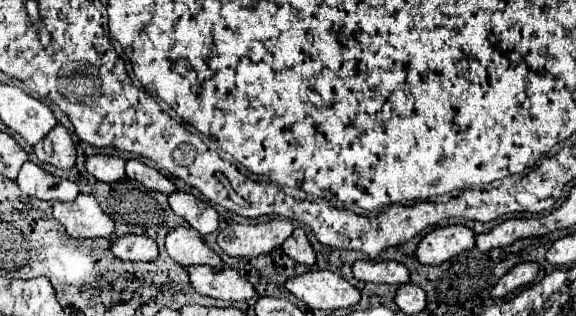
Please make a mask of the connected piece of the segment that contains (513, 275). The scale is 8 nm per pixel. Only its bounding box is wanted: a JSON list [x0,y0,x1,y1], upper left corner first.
[504,263,538,293]

